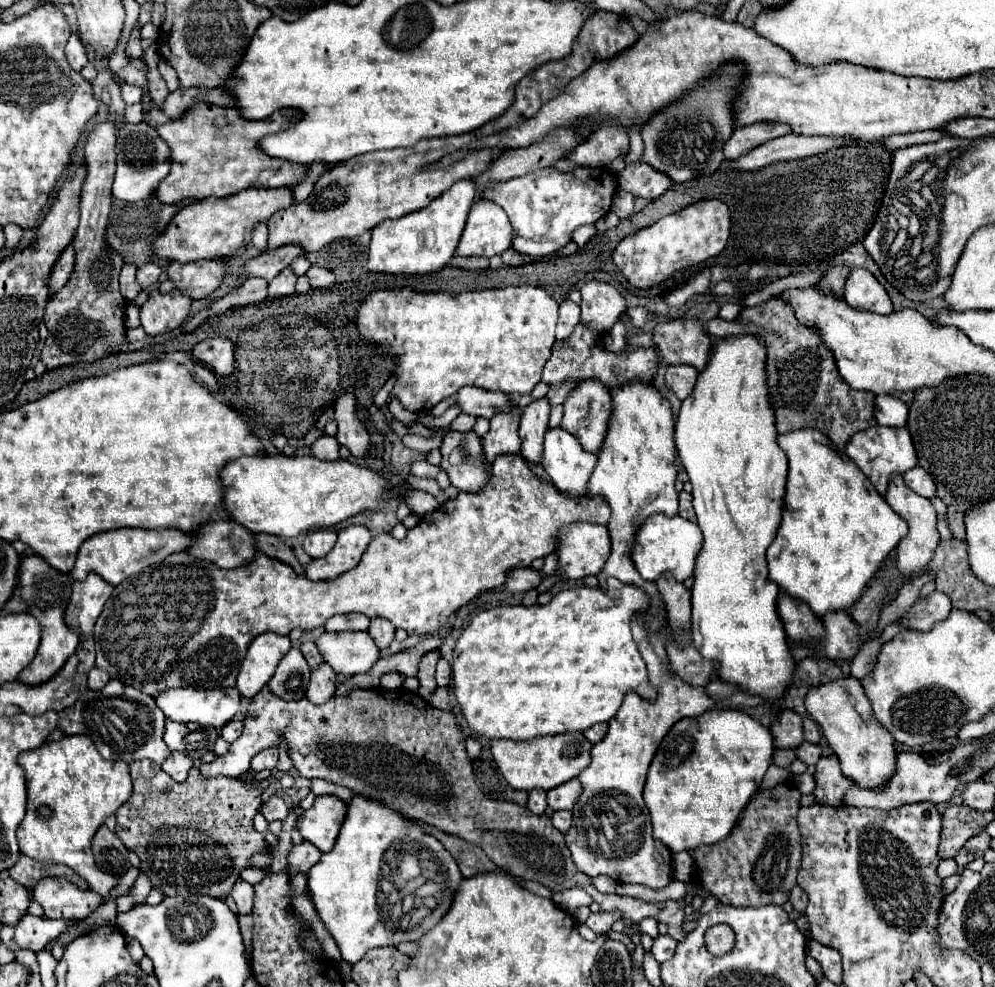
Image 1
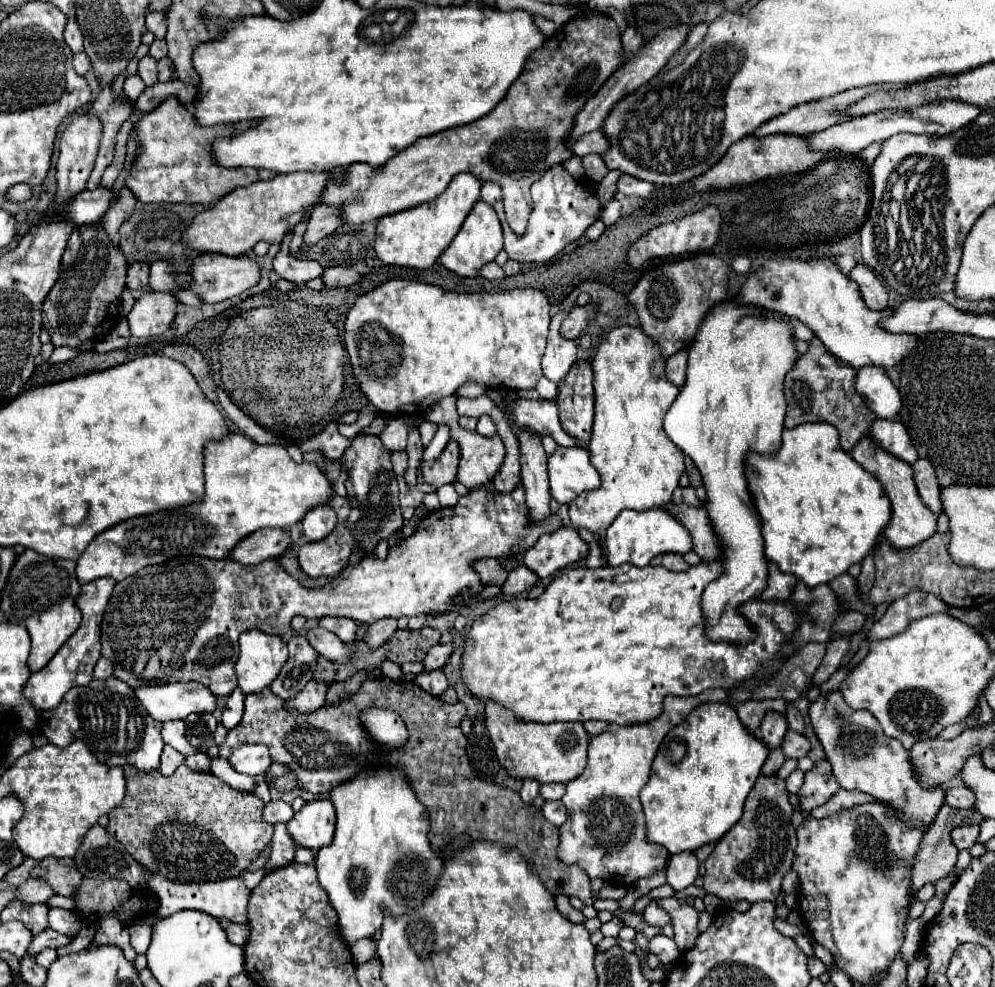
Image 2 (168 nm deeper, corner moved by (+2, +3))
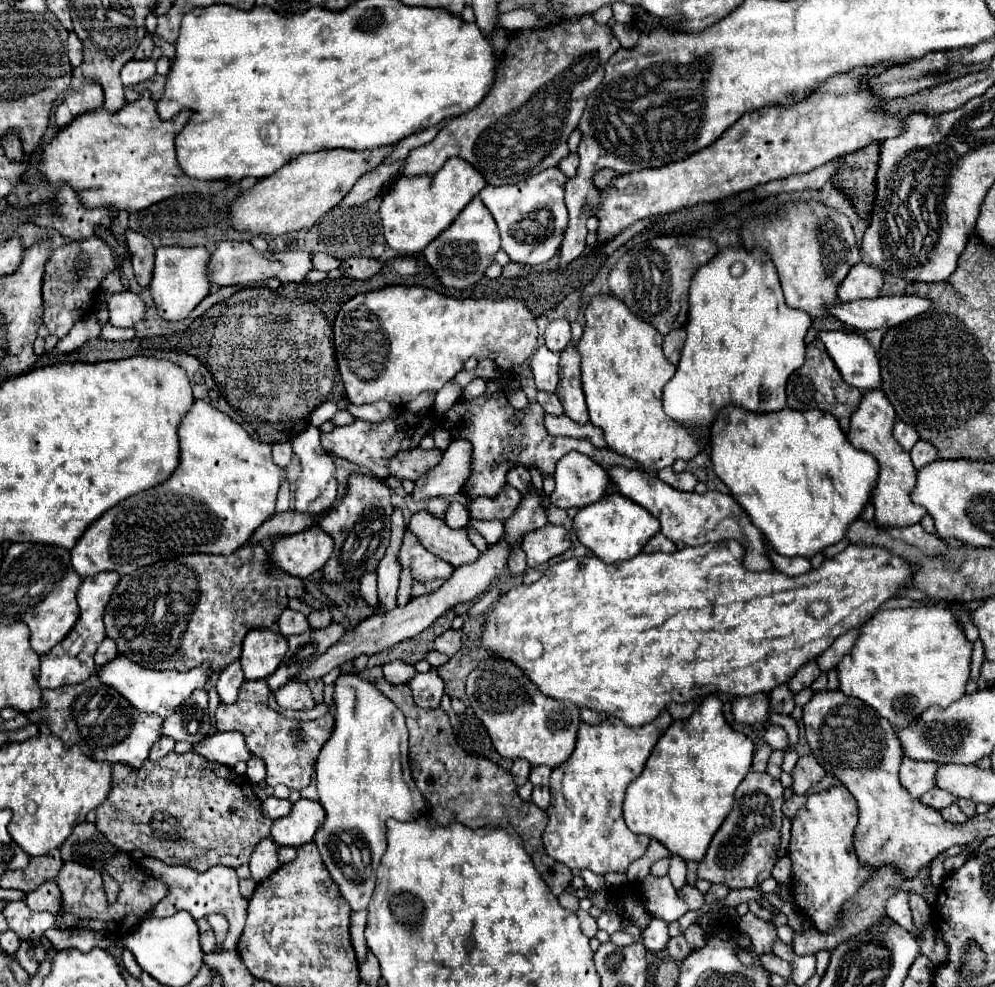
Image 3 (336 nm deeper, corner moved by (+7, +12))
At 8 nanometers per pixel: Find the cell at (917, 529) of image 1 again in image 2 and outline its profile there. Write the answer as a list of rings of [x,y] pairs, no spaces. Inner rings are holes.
[[[864,435],[864,439],[860,439],[860,443],[856,443],[856,447],[852,447],[850,455],[866,471],[870,471],[872,475],[876,475],[880,479],[880,483],[886,489],[886,495],[890,497],[892,519],[890,519],[888,527],[884,529],[884,537],[898,549],[910,549],[910,547],[926,541],[928,537],[932,537],[932,533],[936,531],[938,517],[936,517],[936,513],[928,511],[928,507],[924,507],[924,503],[920,503],[920,495],[916,491],[914,477],[912,477],[912,465],[904,463],[898,457],[884,451],[878,443],[874,443],[874,439],[870,435]]]

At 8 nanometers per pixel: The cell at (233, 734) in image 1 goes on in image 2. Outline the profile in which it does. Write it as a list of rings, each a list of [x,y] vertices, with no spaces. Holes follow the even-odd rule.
[[[236,687],[230,697],[228,697],[228,703],[224,707],[224,713],[222,713],[222,723],[226,729],[232,729],[240,723],[242,719],[242,711],[244,711],[244,693]]]

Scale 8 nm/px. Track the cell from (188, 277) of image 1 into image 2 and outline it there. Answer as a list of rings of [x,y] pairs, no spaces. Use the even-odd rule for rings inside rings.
[[[206,253],[194,261],[190,275],[194,277],[192,287],[188,287],[190,291],[198,293],[204,299],[204,303],[220,303],[254,287],[260,281],[260,265],[246,255],[228,257],[222,253]]]

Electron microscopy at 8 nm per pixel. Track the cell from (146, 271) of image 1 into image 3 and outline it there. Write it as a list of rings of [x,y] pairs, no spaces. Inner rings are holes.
[[[157,248],[155,252],[155,266],[153,266],[153,278],[151,278],[151,294],[155,300],[155,306],[159,314],[165,320],[183,320],[191,314],[191,310],[207,296],[211,284],[207,282],[207,258],[211,258],[211,252],[205,248]]]

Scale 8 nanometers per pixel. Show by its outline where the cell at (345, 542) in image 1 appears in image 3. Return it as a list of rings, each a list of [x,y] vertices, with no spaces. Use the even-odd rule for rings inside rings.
[[[311,526],[309,530],[279,538],[271,550],[271,560],[283,572],[305,578],[321,570],[331,558],[331,552],[331,536],[321,528],[317,530],[317,526]]]

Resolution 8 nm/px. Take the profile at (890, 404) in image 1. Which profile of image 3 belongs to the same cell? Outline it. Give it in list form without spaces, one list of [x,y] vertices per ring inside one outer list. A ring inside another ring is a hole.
[[[819,330],[817,336],[823,340],[833,362],[839,366],[843,380],[863,392],[881,388],[881,368],[875,348],[857,332],[829,332]]]

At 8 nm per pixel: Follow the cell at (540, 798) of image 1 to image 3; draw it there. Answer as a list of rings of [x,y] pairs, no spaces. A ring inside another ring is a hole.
[[[515,760],[513,762],[511,776],[513,776],[513,780],[515,780],[517,786],[523,786],[529,780],[529,774],[531,774],[531,764],[527,760]]]

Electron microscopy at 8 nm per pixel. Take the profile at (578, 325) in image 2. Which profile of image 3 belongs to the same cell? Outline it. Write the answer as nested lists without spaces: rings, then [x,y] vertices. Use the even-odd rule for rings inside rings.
[[[565,318],[553,320],[545,330],[545,346],[549,350],[563,350],[571,340],[571,328]]]

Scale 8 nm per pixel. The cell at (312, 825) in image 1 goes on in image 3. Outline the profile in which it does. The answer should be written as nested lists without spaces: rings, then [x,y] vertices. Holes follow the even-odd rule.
[[[299,798],[293,804],[293,810],[275,820],[271,828],[271,838],[279,846],[303,846],[313,840],[315,832],[325,822],[325,810],[319,802]]]

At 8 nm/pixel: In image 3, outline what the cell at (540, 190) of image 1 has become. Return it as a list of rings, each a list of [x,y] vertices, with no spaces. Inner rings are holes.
[[[555,166],[515,186],[495,188],[487,184],[479,192],[479,198],[483,200],[483,204],[489,208],[497,222],[501,234],[501,250],[505,250],[513,262],[543,264],[559,252],[569,222],[569,214],[563,204],[565,180],[567,180],[565,174]]]

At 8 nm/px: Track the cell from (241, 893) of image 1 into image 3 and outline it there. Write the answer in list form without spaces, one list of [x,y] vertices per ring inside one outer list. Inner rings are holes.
[[[141,858],[139,864],[143,870],[147,870],[153,878],[165,882],[169,888],[169,894],[153,910],[149,910],[149,916],[163,918],[163,916],[175,914],[175,910],[189,910],[195,920],[205,916],[205,914],[211,914],[211,912],[223,914],[229,920],[229,934],[227,934],[227,940],[223,942],[223,948],[237,950],[237,942],[239,942],[241,932],[245,928],[247,900],[239,892],[239,878],[237,878],[233,868],[213,866],[207,872],[197,872],[189,866],[169,866],[165,862],[155,860],[155,858]]]

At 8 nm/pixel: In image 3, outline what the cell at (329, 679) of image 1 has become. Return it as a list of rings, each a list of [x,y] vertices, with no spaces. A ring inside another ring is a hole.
[[[291,680],[291,682],[287,682],[287,686],[281,686],[275,692],[275,698],[281,708],[291,708],[291,710],[313,708],[313,704],[315,704],[307,682],[301,682],[301,680],[297,680],[297,682]]]

